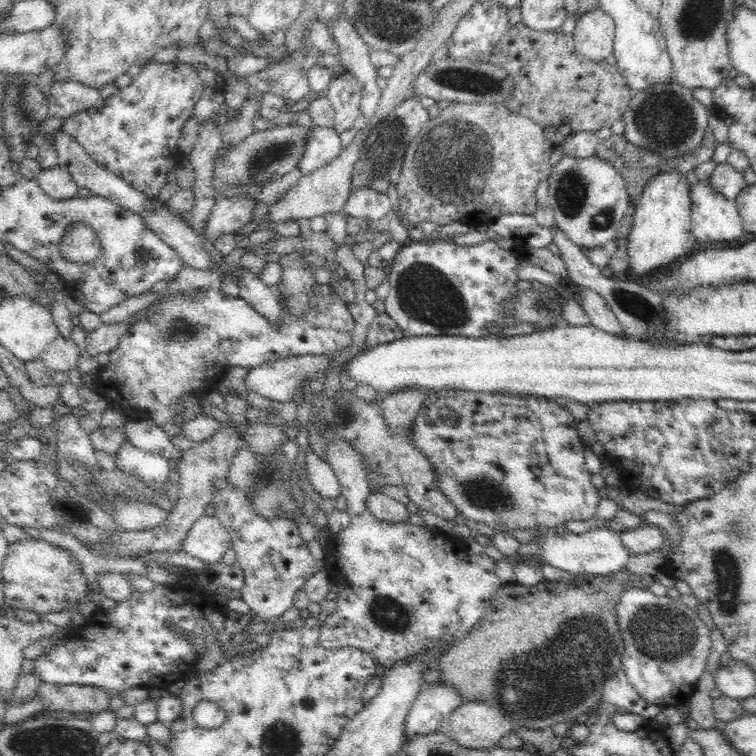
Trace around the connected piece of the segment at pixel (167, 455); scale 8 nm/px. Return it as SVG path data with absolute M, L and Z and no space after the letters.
M134 418L133 420L128 420L125 423L126 426L126 437L131 444L134 444L137 448L144 450L145 452L152 452L153 454L158 454L164 457L168 462L174 459L175 462L179 461L182 456L182 452L178 450L174 444L171 442L171 437L162 430L158 424L155 424L152 420L146 420L142 418Z

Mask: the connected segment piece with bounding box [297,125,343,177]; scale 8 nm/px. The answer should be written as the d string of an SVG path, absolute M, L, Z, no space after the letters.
M313 125L307 136L303 158L298 163L302 177L330 164L341 152L343 146L339 134L332 128Z

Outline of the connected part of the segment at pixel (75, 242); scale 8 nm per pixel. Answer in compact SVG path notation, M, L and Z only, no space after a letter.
M74 223L59 242L60 254L70 262L92 262L100 258L100 237L88 225Z

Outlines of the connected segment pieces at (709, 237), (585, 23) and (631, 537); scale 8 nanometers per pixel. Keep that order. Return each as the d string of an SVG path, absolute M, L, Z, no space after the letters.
M702 178L697 185L690 190L692 234L698 242L730 242L744 234L743 220L734 200L728 200L720 194L709 181L709 178Z
M599 6L583 14L573 31L575 49L591 61L603 61L613 53L615 23Z
M648 524L622 531L620 543L624 549L630 551L630 554L644 554L660 551L664 544L664 537L659 526Z

